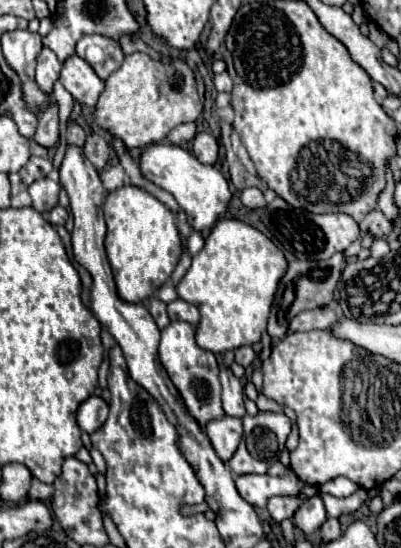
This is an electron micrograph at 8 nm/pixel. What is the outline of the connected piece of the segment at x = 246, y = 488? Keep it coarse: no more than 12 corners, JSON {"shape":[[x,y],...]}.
{"shape":[[238,475],[238,493],[254,507],[274,495],[298,495],[304,483],[284,477]]}

